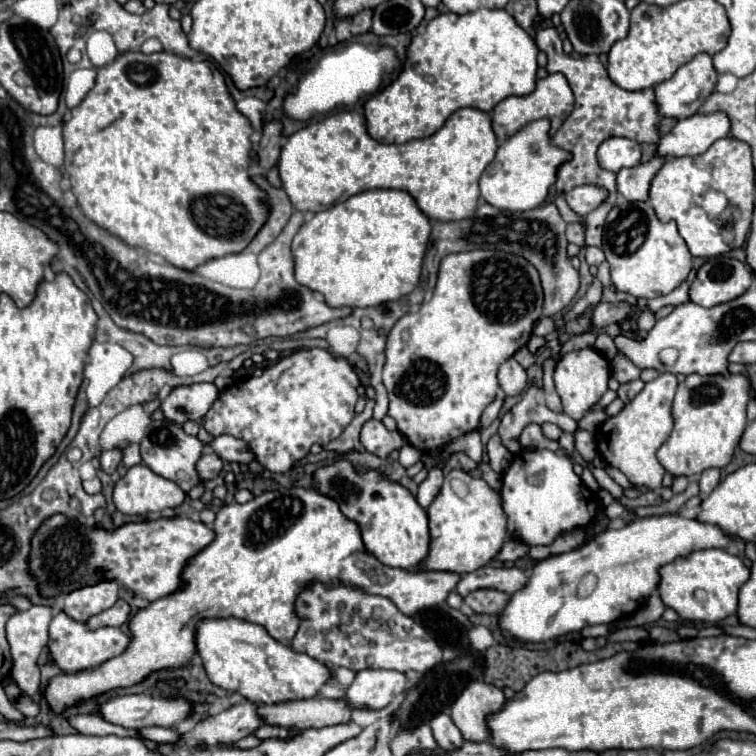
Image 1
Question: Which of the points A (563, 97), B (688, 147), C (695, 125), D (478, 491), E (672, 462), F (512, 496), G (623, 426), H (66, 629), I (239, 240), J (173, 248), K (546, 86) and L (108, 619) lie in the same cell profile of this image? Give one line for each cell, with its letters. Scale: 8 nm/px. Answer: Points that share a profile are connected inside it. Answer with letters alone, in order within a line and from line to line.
A K
B C
D
E
F
G
H
I J
L

